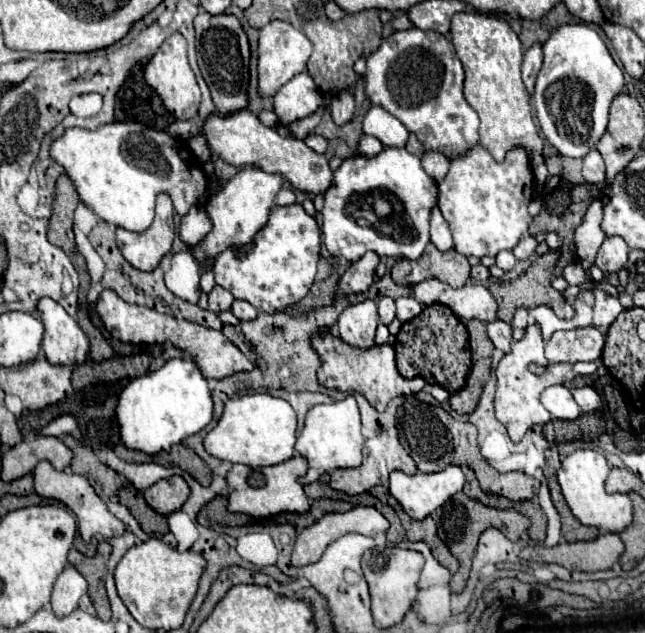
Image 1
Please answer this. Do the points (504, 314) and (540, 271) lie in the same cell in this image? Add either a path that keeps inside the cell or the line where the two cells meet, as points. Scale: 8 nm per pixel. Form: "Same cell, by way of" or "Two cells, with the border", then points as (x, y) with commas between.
Same cell, by way of (522, 293)

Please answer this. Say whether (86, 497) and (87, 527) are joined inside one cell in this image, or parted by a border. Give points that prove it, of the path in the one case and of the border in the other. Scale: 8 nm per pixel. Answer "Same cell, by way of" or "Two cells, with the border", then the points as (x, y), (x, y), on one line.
Same cell, by way of (92, 513)

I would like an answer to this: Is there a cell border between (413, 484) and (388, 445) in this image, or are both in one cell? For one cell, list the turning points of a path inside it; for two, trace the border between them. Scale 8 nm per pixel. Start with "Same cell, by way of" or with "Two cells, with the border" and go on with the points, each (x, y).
Two cells, with the border (389, 487), (389, 474), (392, 471), (400, 470), (404, 473), (407, 473), (408, 475), (415, 475), (417, 472), (419, 472)

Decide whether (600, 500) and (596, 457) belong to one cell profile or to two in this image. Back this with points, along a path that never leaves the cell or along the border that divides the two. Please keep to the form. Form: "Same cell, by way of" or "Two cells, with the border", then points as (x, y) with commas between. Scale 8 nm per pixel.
Same cell, by way of (596, 478)

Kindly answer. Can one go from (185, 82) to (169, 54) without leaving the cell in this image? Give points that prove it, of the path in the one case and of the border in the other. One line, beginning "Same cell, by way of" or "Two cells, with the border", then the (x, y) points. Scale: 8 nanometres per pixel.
Same cell, by way of (179, 74)

